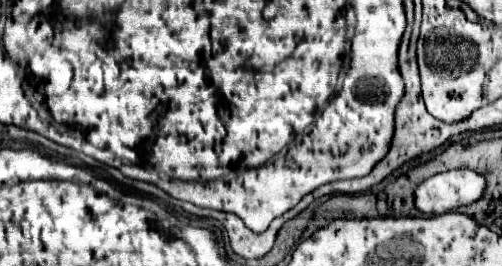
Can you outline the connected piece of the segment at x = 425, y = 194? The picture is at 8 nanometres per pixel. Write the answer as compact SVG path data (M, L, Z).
M458 168L436 174L416 188L416 208L422 214L444 214L478 202L484 196L486 178L474 170Z

